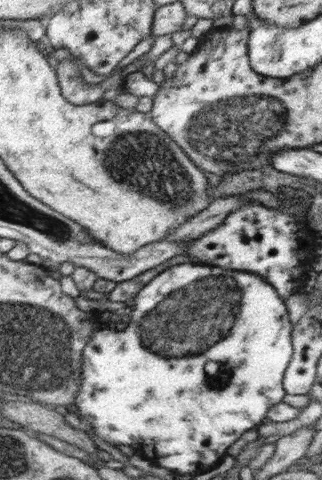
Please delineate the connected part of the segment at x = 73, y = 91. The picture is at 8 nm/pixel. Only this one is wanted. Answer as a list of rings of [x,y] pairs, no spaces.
[[[61,61],[56,66],[57,75],[59,76],[60,86],[63,89],[63,95],[67,97],[68,102],[76,106],[84,106],[102,101],[104,93],[111,87],[117,91],[124,85],[124,76],[122,71],[117,71],[115,75],[100,84],[87,84],[82,78],[78,67],[74,63]]]

